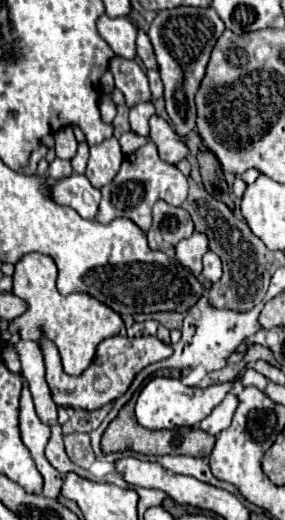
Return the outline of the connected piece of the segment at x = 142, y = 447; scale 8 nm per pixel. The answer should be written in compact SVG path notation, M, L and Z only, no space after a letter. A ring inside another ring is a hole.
M129 400L119 416L107 426L103 438L101 438L101 450L103 454L113 454L113 452L139 452L139 454L185 454L185 456L209 456L209 452L213 450L215 444L215 436L199 430L199 428L177 428L177 430L149 430L143 428L137 420L135 420L135 410L133 410L133 400Z

